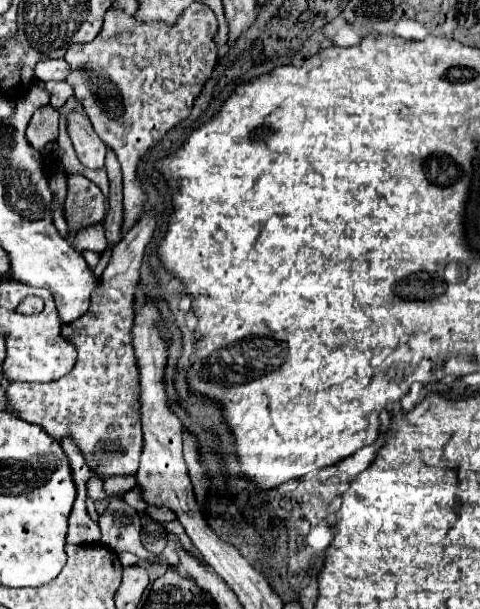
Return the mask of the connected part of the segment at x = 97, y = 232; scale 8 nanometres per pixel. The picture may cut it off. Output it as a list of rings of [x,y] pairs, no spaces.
[[[100,221],[98,225],[92,225],[92,227],[86,227],[82,229],[78,235],[76,235],[76,243],[74,243],[74,249],[76,251],[84,251],[84,249],[90,249],[90,251],[96,251],[96,253],[102,253],[102,249],[106,249],[106,233],[104,233],[104,223]]]

